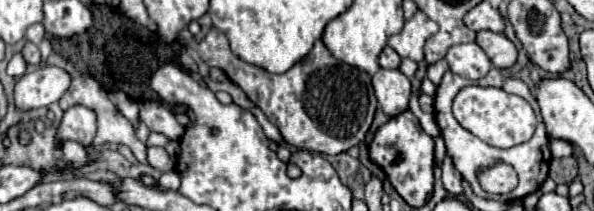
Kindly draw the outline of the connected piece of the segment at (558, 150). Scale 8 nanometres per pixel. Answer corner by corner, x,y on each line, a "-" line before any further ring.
552,139
550,151
552,151
552,157
568,157
568,155
574,155
574,145
564,139

